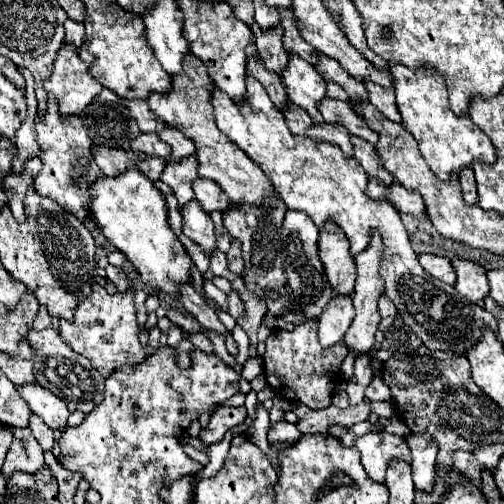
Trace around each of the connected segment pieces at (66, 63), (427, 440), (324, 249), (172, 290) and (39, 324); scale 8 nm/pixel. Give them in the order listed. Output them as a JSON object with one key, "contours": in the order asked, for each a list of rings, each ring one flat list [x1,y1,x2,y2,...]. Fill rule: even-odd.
{"contours":[[[70,44,60,48,46,88,56,96,62,118,82,116,90,100,94,100,94,96,102,92,102,84,98,84,98,80,88,74,86,64]],[[410,434,408,446,412,450,412,478,420,492,432,492,436,476,438,444,430,434]],[[332,222,324,226,318,240,320,258,326,268,328,282,332,284,336,296,352,296,356,282,356,264,348,252,350,244,340,228]],[[132,166,118,178,98,178,90,188,90,194,90,214,98,222,104,236,128,256,128,260,142,276,142,282,146,286,152,286,154,290,160,290,172,300,180,300,178,288,192,282,194,260,168,224,166,200,154,188,154,184,146,180,146,176,138,172,138,168]],[[40,306,40,314,34,322,34,330,44,330,44,328,56,328,56,320,46,312,46,306]]]}

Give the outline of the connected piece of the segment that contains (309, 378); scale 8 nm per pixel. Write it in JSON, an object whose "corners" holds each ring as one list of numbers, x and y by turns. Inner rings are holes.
{"corners":[[316,322,300,324,294,330,274,328,266,340,264,352,264,376,268,386,290,402,302,402,304,406,316,408,316,404,324,404,332,400,334,382,340,378,340,364,346,358,348,348,338,342,336,346,322,348,316,336]]}

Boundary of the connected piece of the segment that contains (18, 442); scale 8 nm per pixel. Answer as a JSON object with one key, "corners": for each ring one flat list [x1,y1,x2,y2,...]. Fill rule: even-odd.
{"corners":[[12,428,14,440,12,446,8,448,6,454,6,462,4,462,4,476,10,478,10,474,14,472,28,472,28,474,36,474,42,468,46,468,44,462,44,452,38,444,38,440,32,436,30,428]]}

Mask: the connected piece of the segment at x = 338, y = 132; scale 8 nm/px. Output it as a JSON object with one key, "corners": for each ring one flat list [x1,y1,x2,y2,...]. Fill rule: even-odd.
{"corners":[[316,124,306,130,306,136,312,140,322,140,338,146,346,158,352,158,352,142,350,142,350,132,338,124]]}

